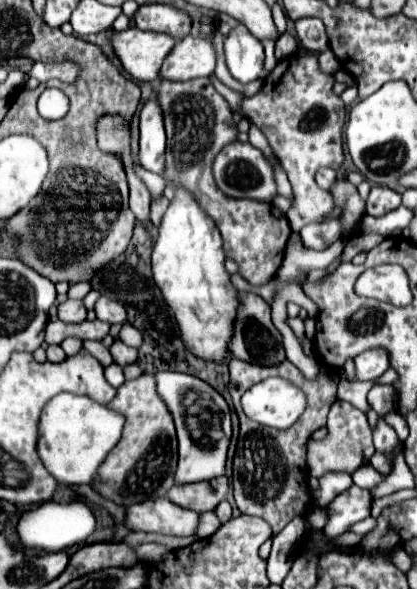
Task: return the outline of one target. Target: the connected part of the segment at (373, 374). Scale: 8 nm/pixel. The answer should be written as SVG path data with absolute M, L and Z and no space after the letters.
M365 350L353 358L355 362L355 378L359 382L369 382L379 378L389 368L389 358L385 350Z

